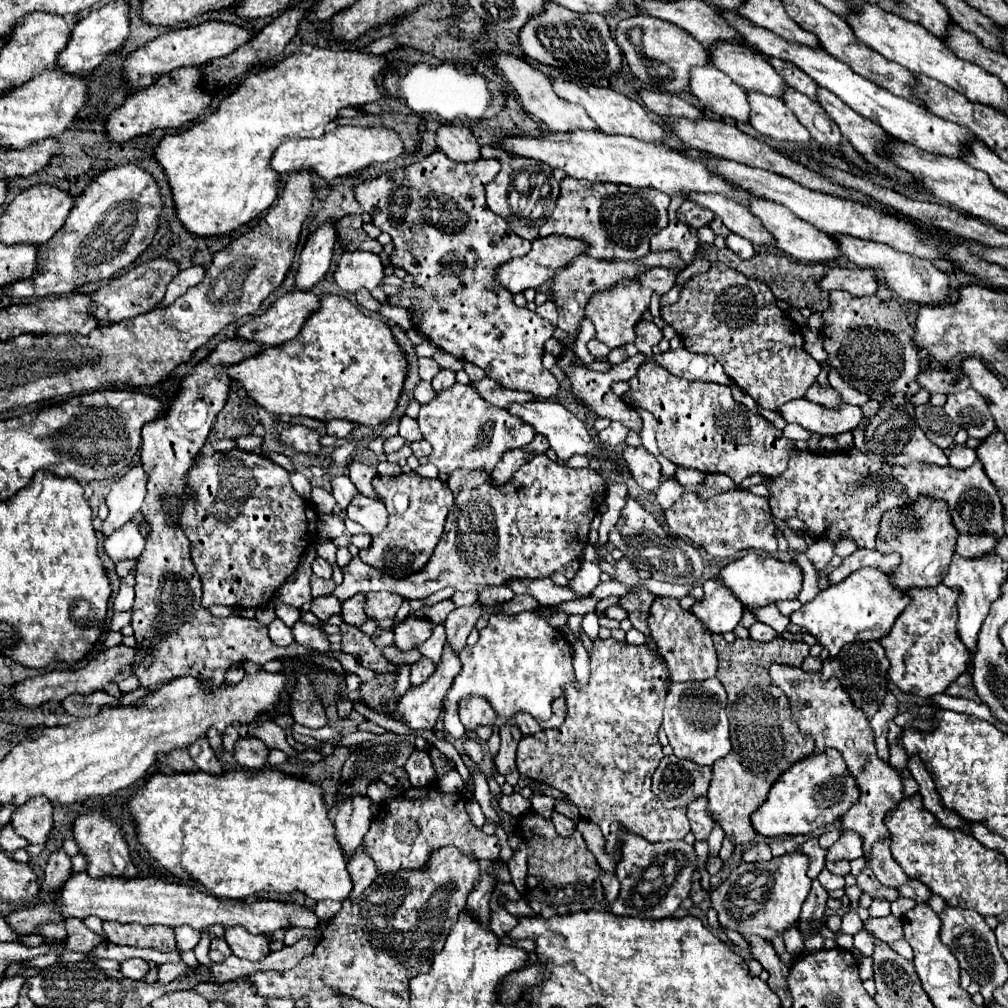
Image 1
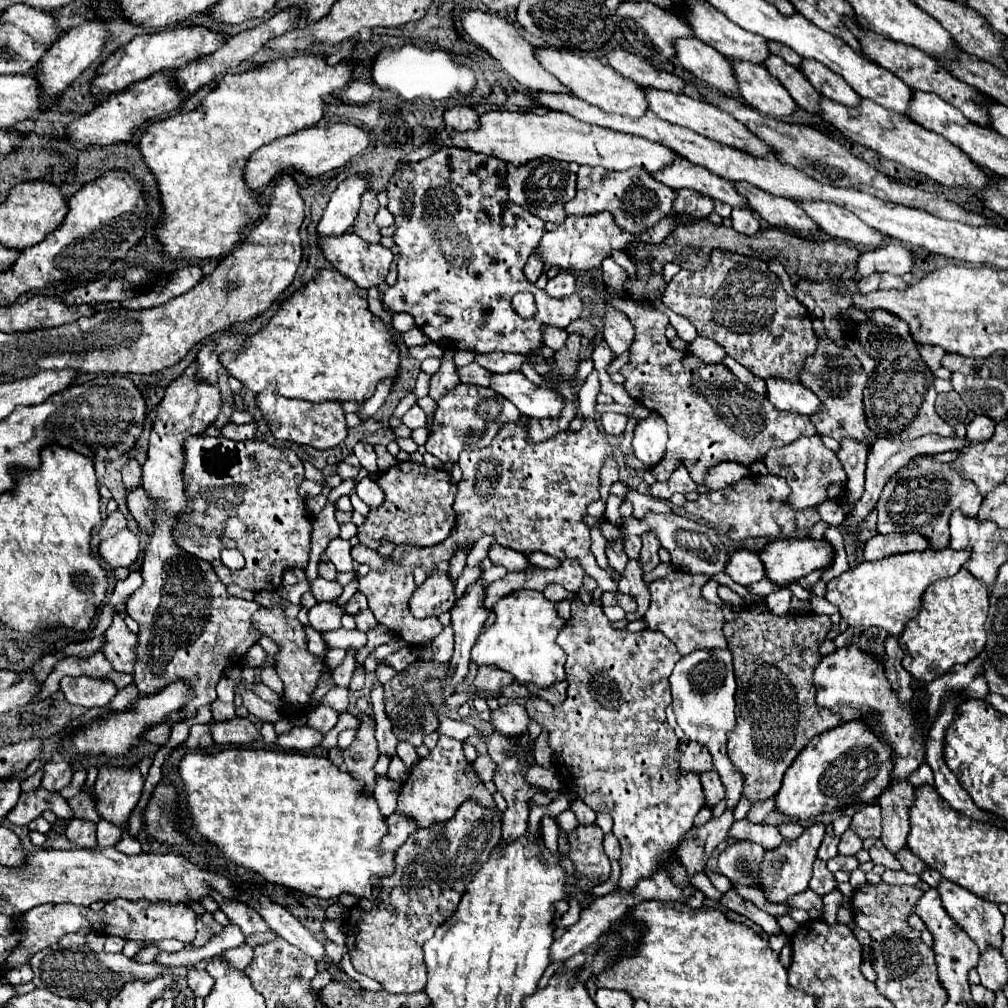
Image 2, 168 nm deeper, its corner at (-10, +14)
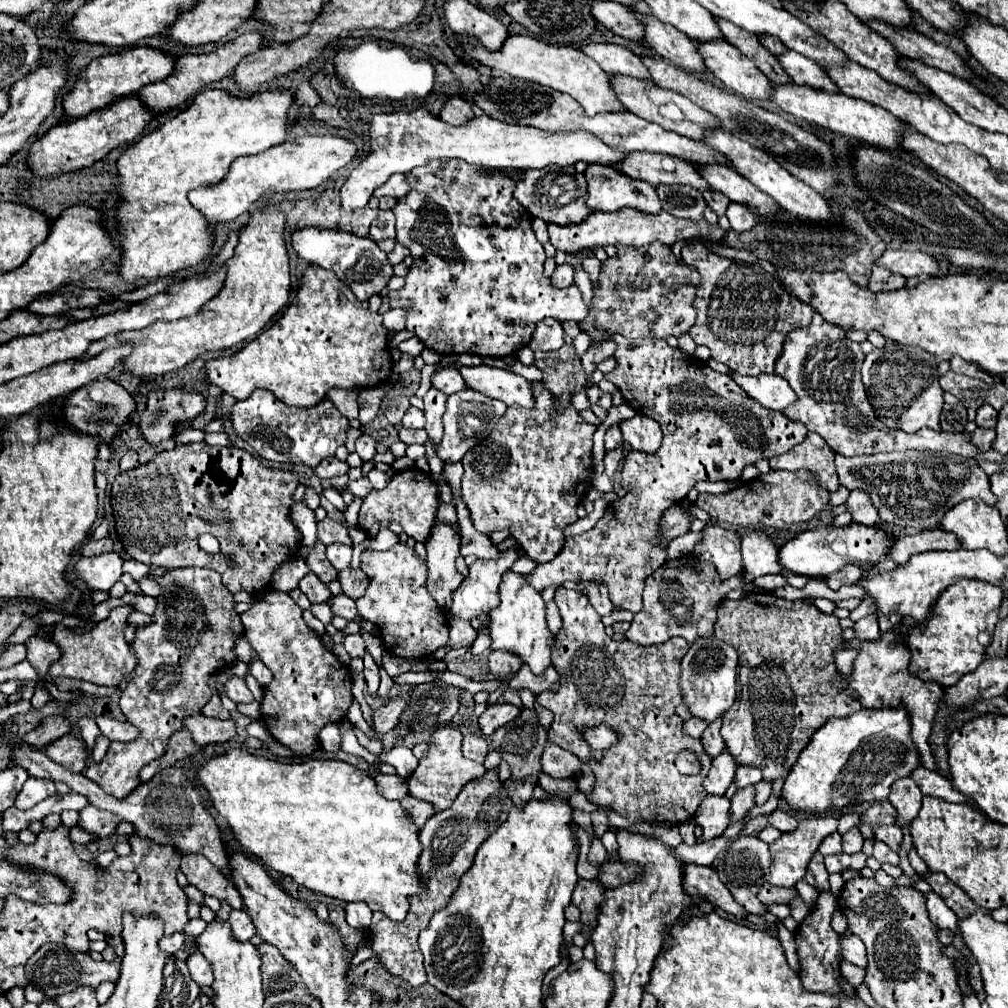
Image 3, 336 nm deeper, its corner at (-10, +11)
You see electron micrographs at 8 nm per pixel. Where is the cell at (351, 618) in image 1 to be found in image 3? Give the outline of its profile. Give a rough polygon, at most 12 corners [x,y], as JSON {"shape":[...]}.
{"shape":[[344,593],[330,597],[334,615],[352,621],[356,603]]}

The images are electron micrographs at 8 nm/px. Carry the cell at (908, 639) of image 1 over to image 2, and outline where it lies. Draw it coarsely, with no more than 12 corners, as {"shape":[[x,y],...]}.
{"shape":[[966,568],[930,584],[898,638],[928,684],[986,644],[990,590]]}

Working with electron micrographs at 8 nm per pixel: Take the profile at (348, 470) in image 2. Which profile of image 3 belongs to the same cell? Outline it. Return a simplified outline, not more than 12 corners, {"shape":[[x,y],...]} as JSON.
{"shape":[[336,457],[322,461],[314,473],[318,479],[330,479],[348,473],[348,463]]}

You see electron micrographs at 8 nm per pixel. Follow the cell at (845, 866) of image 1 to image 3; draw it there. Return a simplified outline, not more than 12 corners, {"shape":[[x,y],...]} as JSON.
{"shape":[[858,827],[842,835],[844,853],[862,851]]}

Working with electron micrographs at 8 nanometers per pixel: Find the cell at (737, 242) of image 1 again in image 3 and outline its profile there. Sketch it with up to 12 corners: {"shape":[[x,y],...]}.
{"shape":[[730,203],[726,217],[738,233],[750,231],[756,217],[742,205]]}

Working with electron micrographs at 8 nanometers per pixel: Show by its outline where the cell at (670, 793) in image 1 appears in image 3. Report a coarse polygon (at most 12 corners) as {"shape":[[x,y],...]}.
{"shape":[[722,719],[712,721],[702,733],[702,745],[710,757],[724,749]]}

